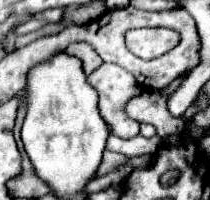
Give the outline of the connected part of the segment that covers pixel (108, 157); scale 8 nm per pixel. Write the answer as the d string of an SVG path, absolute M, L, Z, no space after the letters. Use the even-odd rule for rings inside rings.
M105 150L103 154L102 162L98 168L98 171L94 177L102 176L108 172L113 171L117 167L125 164L128 160L128 157L126 157L123 154L114 153L108 150Z

